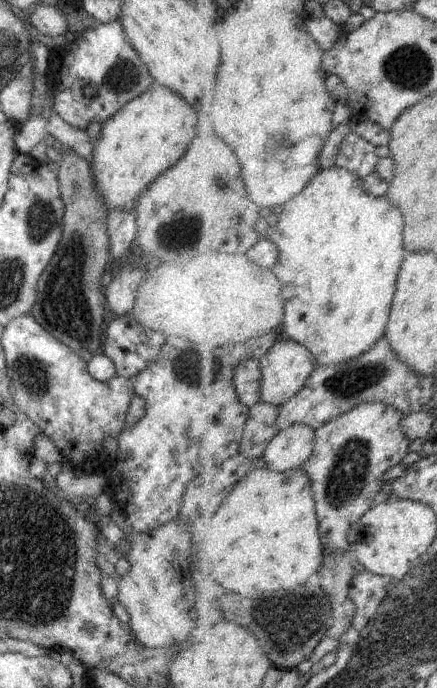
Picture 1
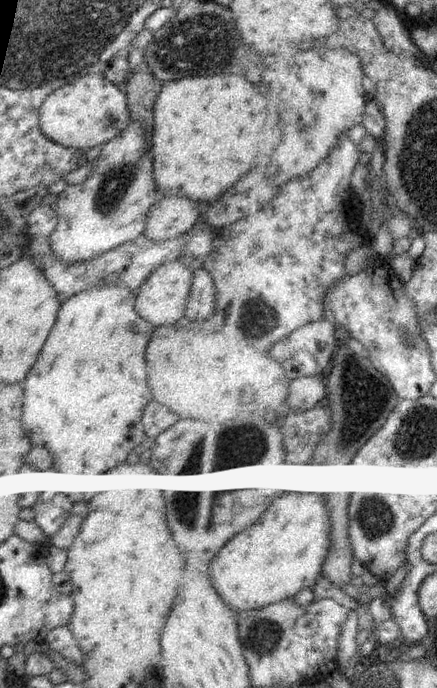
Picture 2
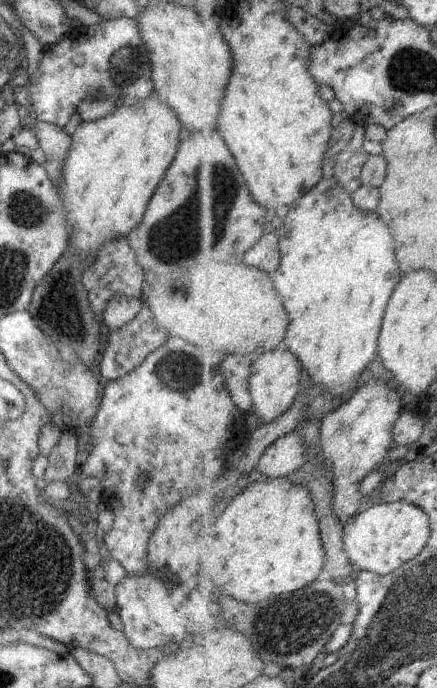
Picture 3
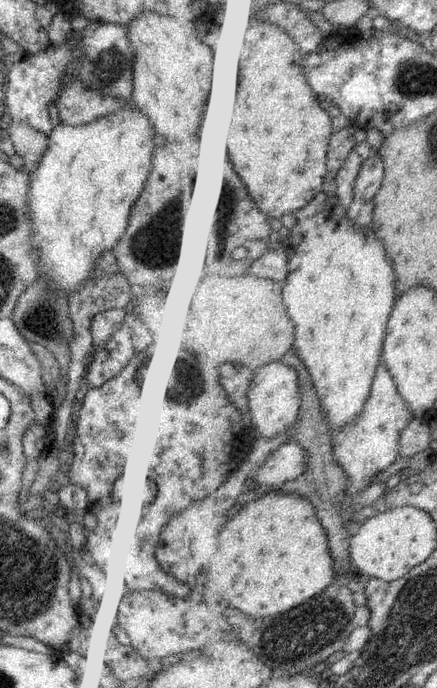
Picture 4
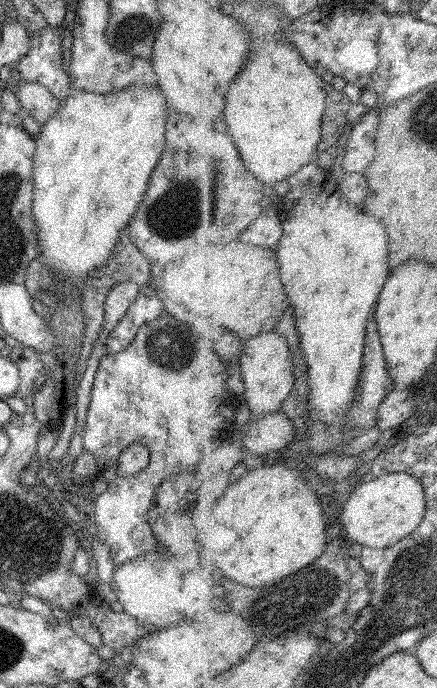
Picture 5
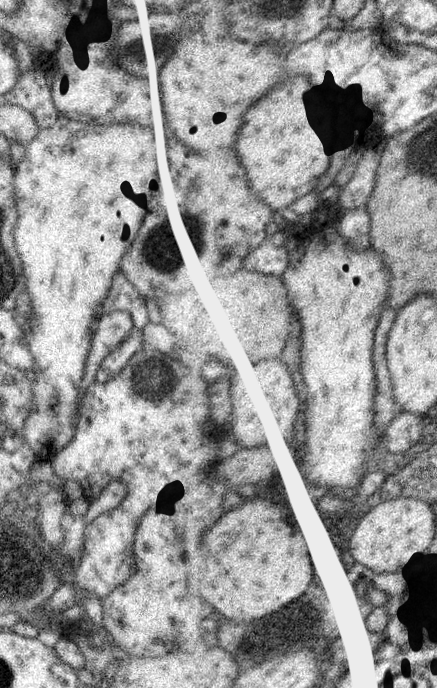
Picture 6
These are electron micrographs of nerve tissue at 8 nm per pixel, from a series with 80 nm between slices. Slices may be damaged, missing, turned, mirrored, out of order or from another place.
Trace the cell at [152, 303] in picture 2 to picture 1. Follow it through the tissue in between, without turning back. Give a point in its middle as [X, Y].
[286, 370]

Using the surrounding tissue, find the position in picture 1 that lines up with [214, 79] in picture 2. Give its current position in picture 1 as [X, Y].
[268, 592]

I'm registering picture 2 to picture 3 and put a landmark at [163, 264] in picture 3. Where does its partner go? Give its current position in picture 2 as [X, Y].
[257, 422]

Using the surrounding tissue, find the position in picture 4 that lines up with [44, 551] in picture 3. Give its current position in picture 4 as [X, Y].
[34, 559]

